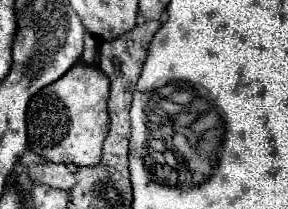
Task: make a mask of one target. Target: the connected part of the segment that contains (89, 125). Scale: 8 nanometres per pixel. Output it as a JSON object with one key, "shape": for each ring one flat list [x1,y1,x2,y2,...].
{"shape":[[75,64,67,74,41,88,27,106,28,148,35,154,75,166,95,166,101,162,101,148,109,134,109,78,91,64]]}

